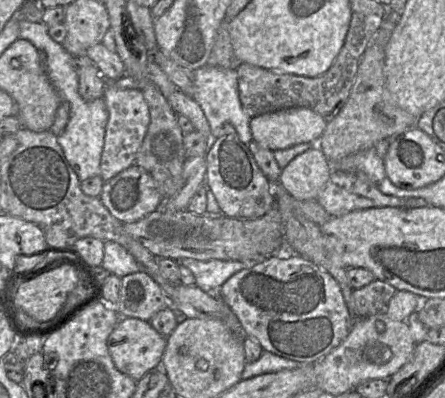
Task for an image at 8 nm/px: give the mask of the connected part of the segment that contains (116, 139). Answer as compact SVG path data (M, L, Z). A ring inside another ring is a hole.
M108 81L104 88L103 99L109 116L101 155L100 176L106 182L135 163L148 130L150 112L142 92L136 88L120 89Z

